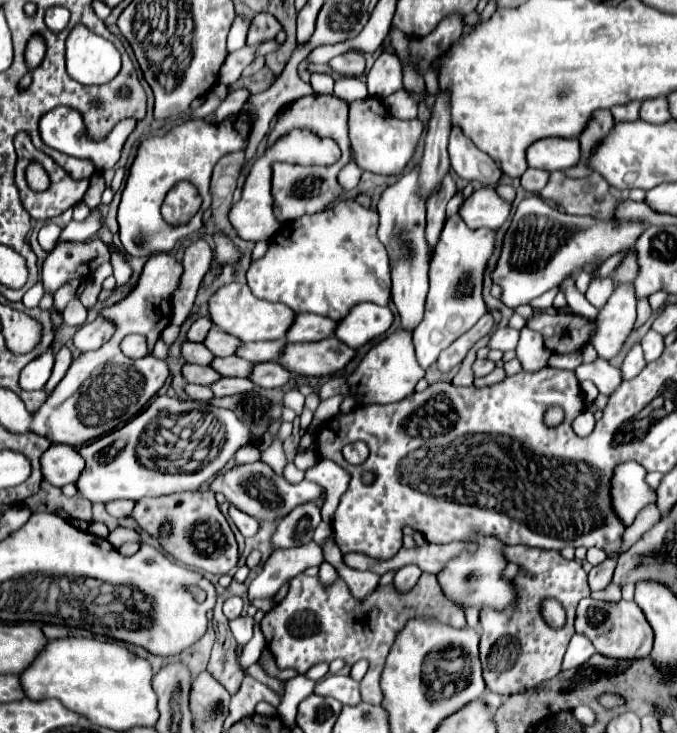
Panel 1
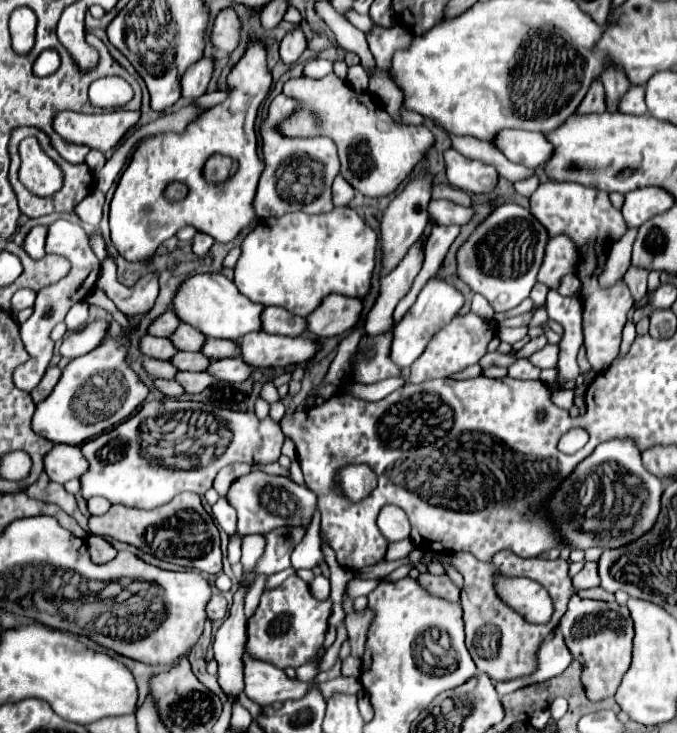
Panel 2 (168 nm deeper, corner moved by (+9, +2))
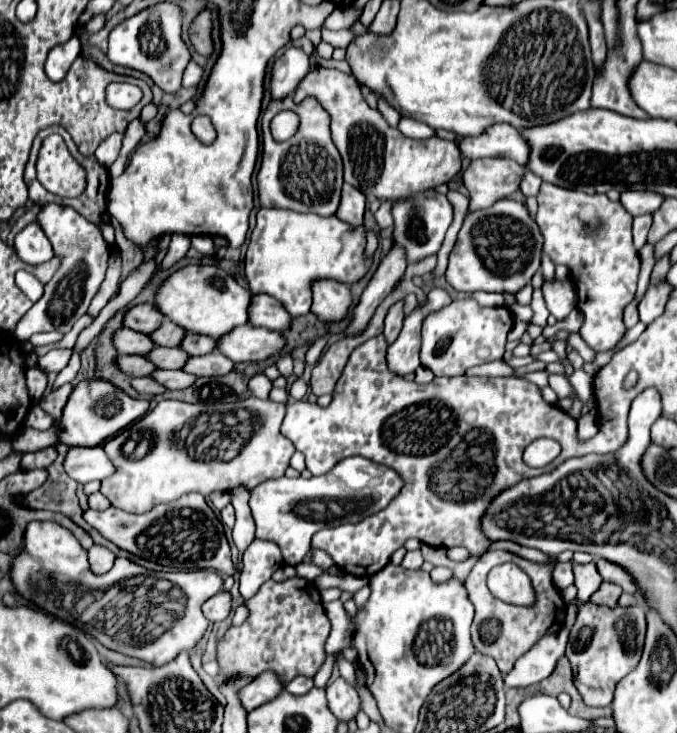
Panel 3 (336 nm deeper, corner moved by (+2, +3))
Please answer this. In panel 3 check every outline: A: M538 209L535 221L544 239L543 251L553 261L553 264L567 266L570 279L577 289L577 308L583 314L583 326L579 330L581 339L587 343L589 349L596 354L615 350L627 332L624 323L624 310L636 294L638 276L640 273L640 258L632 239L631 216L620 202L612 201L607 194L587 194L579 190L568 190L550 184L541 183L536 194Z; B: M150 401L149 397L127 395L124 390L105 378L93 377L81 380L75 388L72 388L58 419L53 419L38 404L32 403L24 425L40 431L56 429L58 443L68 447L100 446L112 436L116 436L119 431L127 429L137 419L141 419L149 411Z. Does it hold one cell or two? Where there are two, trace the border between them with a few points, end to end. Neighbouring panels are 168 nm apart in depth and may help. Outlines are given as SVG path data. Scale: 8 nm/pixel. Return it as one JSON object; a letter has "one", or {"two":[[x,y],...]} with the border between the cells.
{"A":"one","B":"one"}

